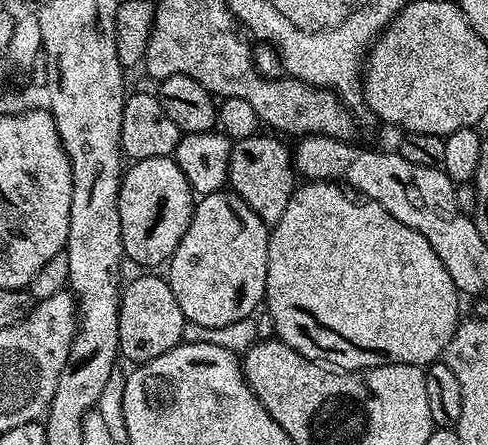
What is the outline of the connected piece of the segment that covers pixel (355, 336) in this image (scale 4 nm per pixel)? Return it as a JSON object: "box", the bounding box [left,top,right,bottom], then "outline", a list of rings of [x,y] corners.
{"box":[263,181,462,370],"outline":[[[306,181],[301,185],[294,189],[291,200],[287,204],[287,212],[283,212],[283,216],[272,223],[269,235],[267,284],[263,306],[264,309],[269,309],[266,310],[267,317],[273,322],[274,335],[283,344],[295,348],[299,356],[308,358],[311,354],[321,354],[318,362],[339,370],[370,370],[387,364],[411,364],[424,368],[438,361],[444,355],[451,336],[457,330],[457,323],[462,314],[461,306],[457,303],[459,291],[455,288],[451,276],[447,276],[447,268],[443,268],[443,260],[435,256],[435,248],[431,248],[431,244],[427,244],[427,240],[419,236],[415,228],[407,228],[407,224],[395,220],[395,216],[391,216],[391,212],[387,212],[379,203],[358,200],[348,189],[342,188],[336,182]]]}

